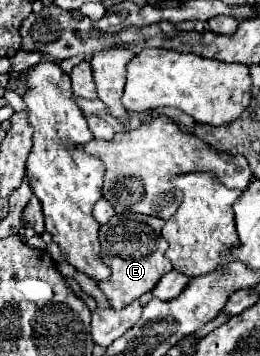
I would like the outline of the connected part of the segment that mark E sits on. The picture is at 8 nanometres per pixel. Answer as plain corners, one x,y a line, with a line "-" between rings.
138,213
114,215
114,219
110,219
106,225
100,227
100,243
104,253
102,259
112,269
112,277
100,283
100,289
104,291
114,309
124,309
144,293
152,291
154,285
160,281
160,277
172,269
172,263
164,257
168,243
160,235
162,227
164,227
162,219

